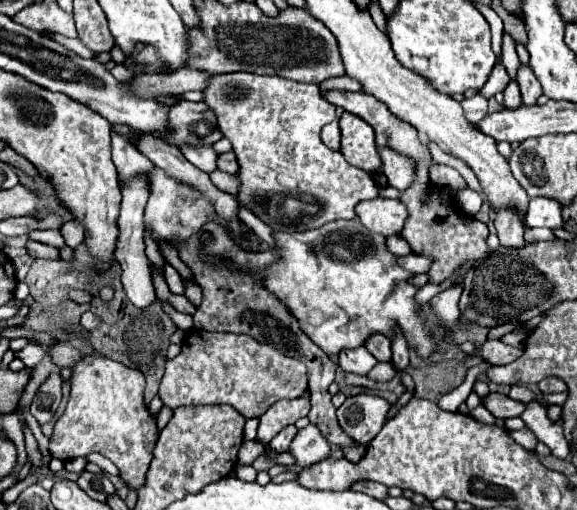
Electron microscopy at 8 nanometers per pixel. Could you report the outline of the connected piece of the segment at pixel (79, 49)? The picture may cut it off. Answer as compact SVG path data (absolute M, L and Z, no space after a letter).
M48 35L50 39L54 39L54 41L58 41L60 45L64 45L64 47L68 47L70 51L74 51L74 53L78 53L80 57L86 57L86 59L90 59L90 57L94 57L94 53L90 51L90 49L86 49L78 39L68 39L68 37L64 37L64 35Z

